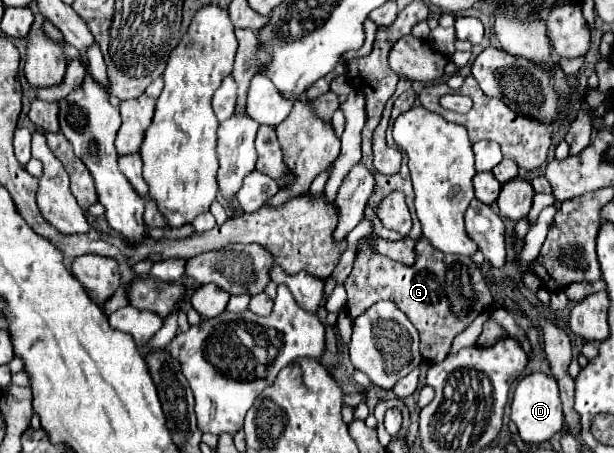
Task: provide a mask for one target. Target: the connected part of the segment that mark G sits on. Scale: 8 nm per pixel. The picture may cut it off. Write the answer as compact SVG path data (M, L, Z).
M421 240L417 244L417 258L413 266L405 266L383 256L365 258L357 254L353 272L343 282L343 286L347 290L345 308L351 316L351 322L379 300L395 302L397 308L417 328L421 338L419 352L431 364L441 362L449 354L453 338L463 332L479 312L487 310L493 304L491 290L487 288L479 266L471 258L443 254L431 248L427 240Z

